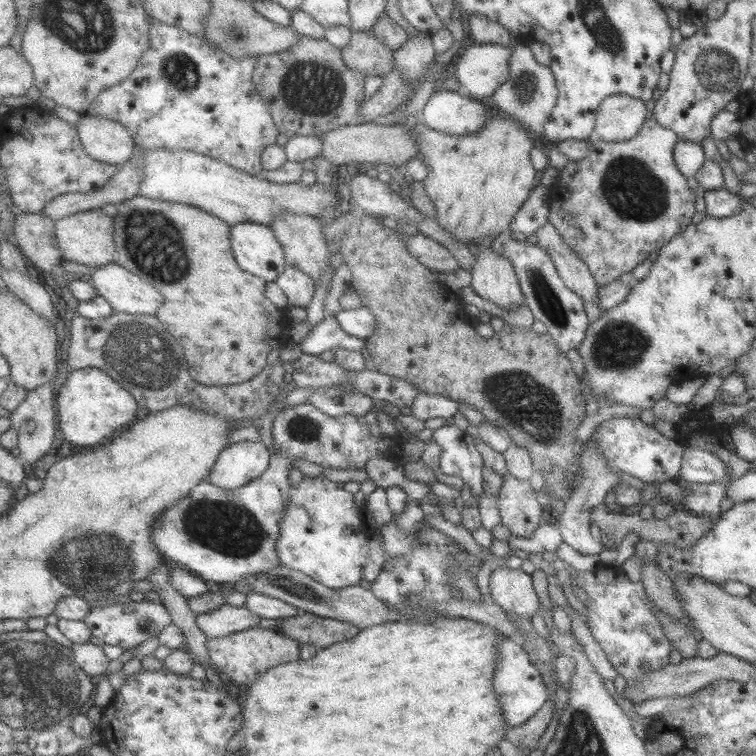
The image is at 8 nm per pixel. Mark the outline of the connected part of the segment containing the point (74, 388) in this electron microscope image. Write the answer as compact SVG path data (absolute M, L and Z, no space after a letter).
M101 368L72 370L59 394L59 418L65 439L80 446L109 444L116 436L134 426L140 412L140 402L131 390L126 390L116 378Z

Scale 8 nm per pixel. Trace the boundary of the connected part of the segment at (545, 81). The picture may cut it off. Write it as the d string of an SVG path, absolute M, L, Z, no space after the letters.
M514 44L511 48L511 74L508 82L492 94L494 108L518 120L533 138L542 140L545 137L544 125L557 105L559 92L554 74L550 67L542 66L534 59L526 44Z

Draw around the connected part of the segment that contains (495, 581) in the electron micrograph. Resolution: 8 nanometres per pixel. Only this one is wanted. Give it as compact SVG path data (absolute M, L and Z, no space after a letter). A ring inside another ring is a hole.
M497 567L491 573L489 588L493 601L504 611L530 619L539 609L532 575L521 568Z

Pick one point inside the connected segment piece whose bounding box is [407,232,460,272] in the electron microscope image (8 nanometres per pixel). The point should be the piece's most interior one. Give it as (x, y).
(432, 253)

